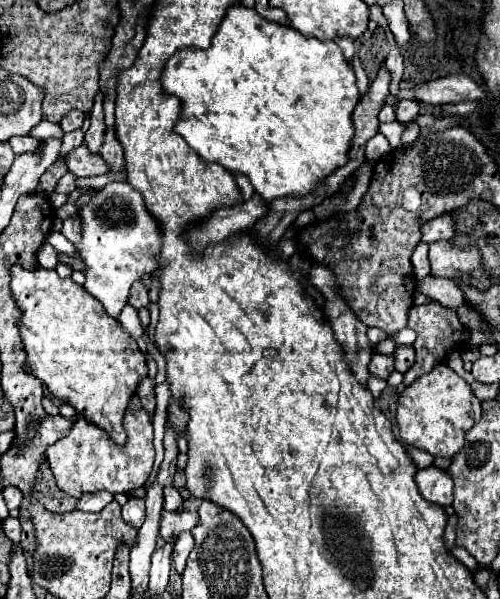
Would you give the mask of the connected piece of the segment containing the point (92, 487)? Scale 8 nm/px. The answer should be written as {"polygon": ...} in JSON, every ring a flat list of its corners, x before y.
{"polygon":[[135,393,131,397,129,407,123,417,123,427,127,431,127,441,123,447,111,441,111,437,99,429,97,425,91,425,91,421,79,417,73,425,71,433,59,441,55,441,47,449,47,459,51,465,51,471,55,475,55,481,59,489,63,489,67,495,79,499,83,493,97,493,97,491,109,491,113,495,117,493,129,493,139,487,143,487,151,475,155,449,153,449,153,417,143,409,139,395]]}

